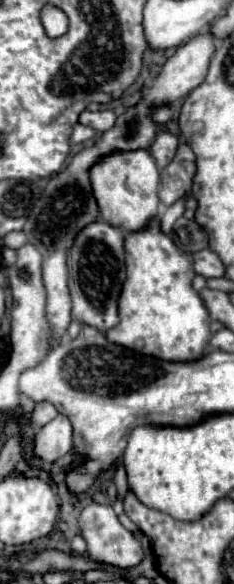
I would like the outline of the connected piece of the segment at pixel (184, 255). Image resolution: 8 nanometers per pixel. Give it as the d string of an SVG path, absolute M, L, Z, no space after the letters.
M151 219L143 229L125 235L127 249L127 281L119 295L119 325L107 329L105 337L135 349L143 355L159 357L165 361L193 361L205 353L211 339L211 317L193 289L195 269L191 265L193 253L181 251L175 241L165 235L157 219Z

